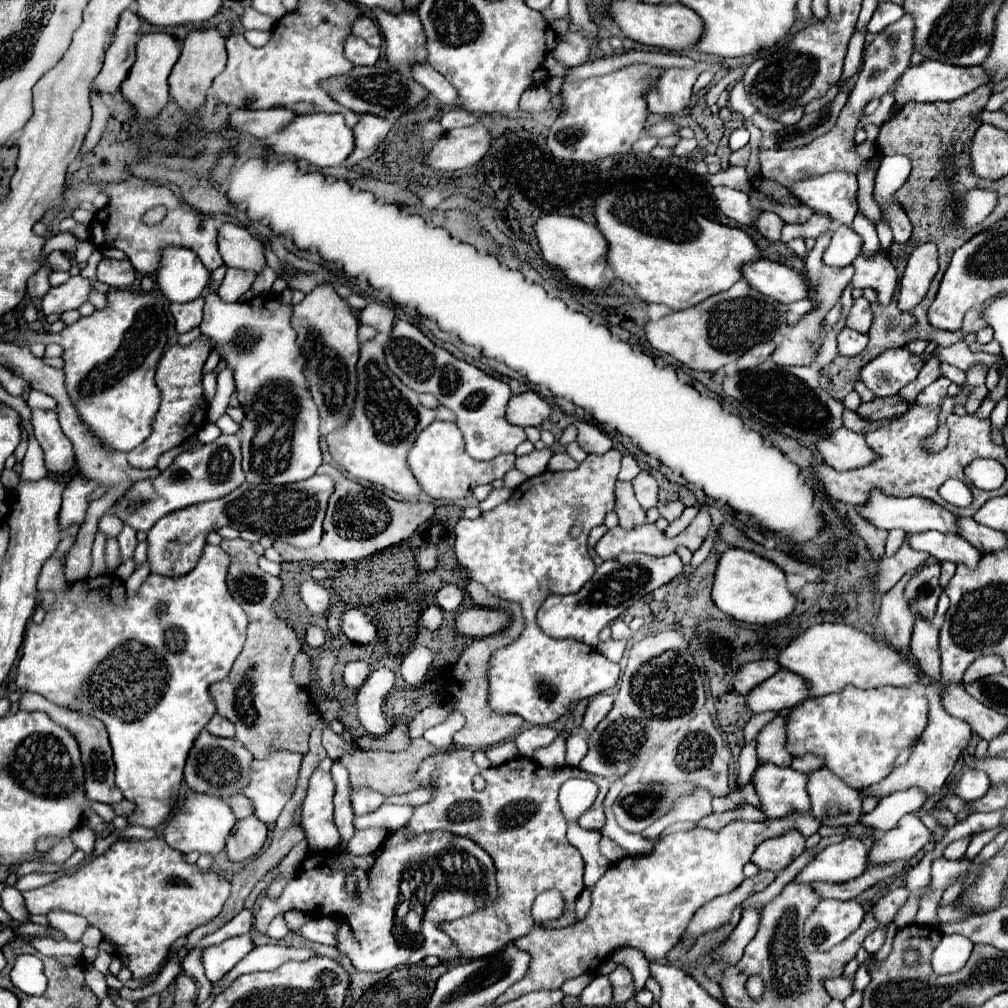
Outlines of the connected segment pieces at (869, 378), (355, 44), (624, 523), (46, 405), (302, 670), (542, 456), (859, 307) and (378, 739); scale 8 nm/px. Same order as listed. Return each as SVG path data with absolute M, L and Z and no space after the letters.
M893 348L883 352L881 356L877 356L875 360L871 360L863 370L861 370L861 380L867 384L867 388L871 388L875 392L875 396L895 396L899 394L899 390L903 386L907 386L909 382L913 382L919 374L919 370L923 368L923 358L917 354L911 354L907 348Z
M353 34L345 42L345 56L355 66L375 66L375 62L379 60L379 54L381 54L381 48L373 48L361 38L355 38Z
M617 480L615 496L617 496L617 508L615 508L615 512L619 516L619 526L623 530L633 530L633 528L643 526L645 524L645 512L639 506L639 502L635 500L631 482Z
M31 390L27 398L28 406L33 408L53 410L56 408L56 401L49 395L39 392L37 390Z
M299 652L295 656L291 676L293 676L293 682L297 686L301 686L301 688L305 688L305 686L311 684L311 660L309 660L309 656L305 652Z
M551 448L533 450L531 454L517 458L517 470L525 472L529 478L533 478L533 476L537 476L537 474L541 474L541 472L547 470L547 462L549 462L551 456L553 456Z
M857 298L855 304L853 304L853 308L847 314L845 326L855 328L857 332L863 332L865 334L869 330L869 326L871 326L871 320L873 320L873 314L871 314L869 302L865 298Z
M401 724L393 726L391 732L383 734L383 736L361 736L361 738L355 738L353 744L361 750L405 750L407 748L407 734L403 730Z

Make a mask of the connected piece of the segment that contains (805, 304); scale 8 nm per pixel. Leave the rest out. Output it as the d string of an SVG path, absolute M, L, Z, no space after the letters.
M803 298L803 300L799 300L799 302L793 302L793 304L789 304L787 306L787 312L789 312L789 316L791 318L801 318L801 316L805 316L809 310L813 308L813 302L809 300L809 298Z

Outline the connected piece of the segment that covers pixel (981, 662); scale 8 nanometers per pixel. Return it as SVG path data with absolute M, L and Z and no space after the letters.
M997 654L981 656L967 668L963 680L973 682L975 678L983 678L987 674L999 674L999 672L1003 672L1003 668L1005 668L1005 662L1003 662L1001 656L997 656Z

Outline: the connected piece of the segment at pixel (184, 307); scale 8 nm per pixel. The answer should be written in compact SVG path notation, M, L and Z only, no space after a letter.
M195 298L185 304L171 304L171 314L175 316L175 328L179 334L189 332L191 328L201 324L203 318L203 298Z

